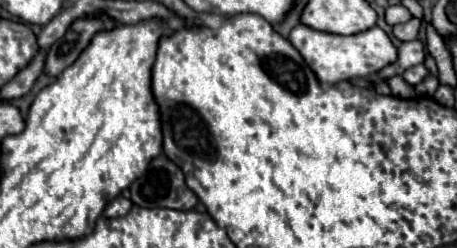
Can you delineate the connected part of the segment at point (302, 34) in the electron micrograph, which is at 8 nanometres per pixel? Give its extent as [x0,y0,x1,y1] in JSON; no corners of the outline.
[288,25,396,85]

